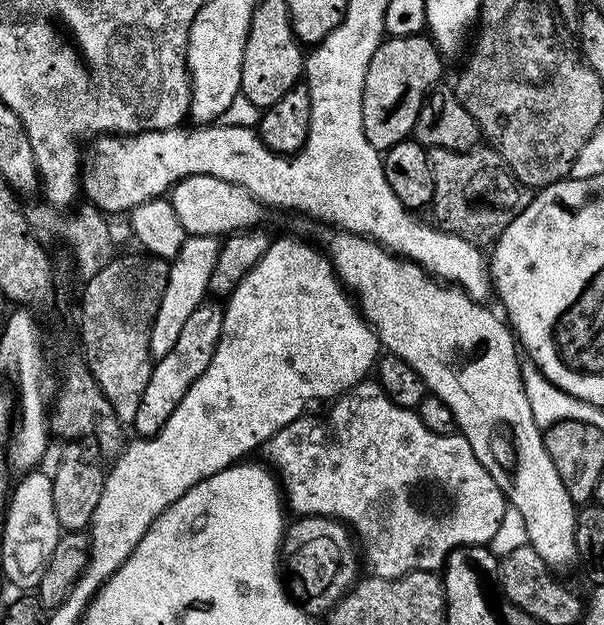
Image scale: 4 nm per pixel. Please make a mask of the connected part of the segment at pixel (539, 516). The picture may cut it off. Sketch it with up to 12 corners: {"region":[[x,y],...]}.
{"region":[[343,230],[326,255],[377,340],[459,435],[553,569],[577,505],[509,325]]}

